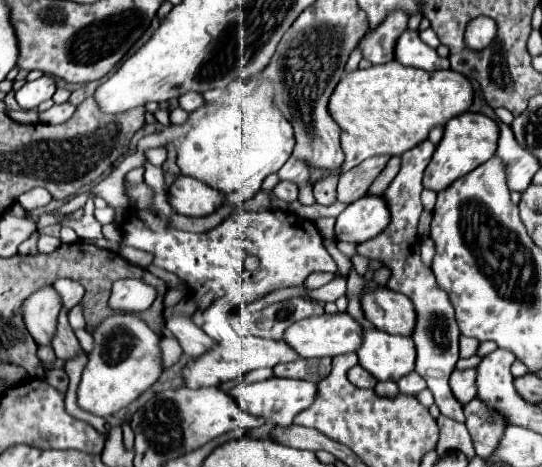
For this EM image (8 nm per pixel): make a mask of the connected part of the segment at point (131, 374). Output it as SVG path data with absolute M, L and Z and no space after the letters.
M115 311L105 317L93 331L93 349L87 353L87 363L77 389L77 403L81 409L105 417L115 415L133 403L145 389L149 389L163 373L159 335L135 313Z

